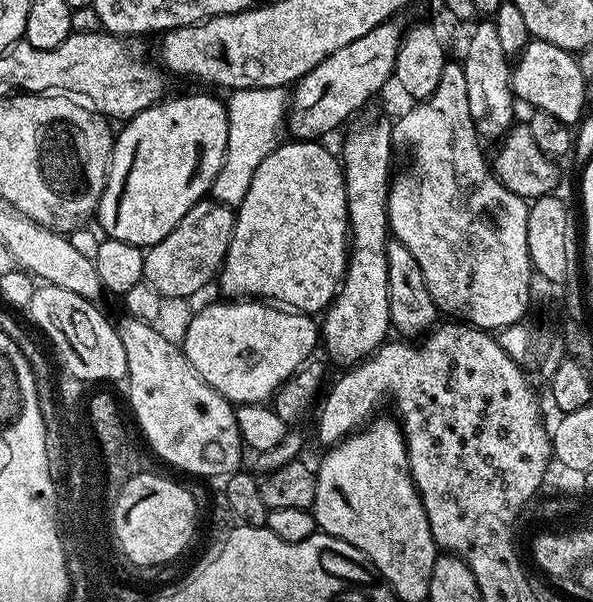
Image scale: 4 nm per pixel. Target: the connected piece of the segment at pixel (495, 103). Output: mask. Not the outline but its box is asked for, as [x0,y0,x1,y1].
[462,19,518,139]

